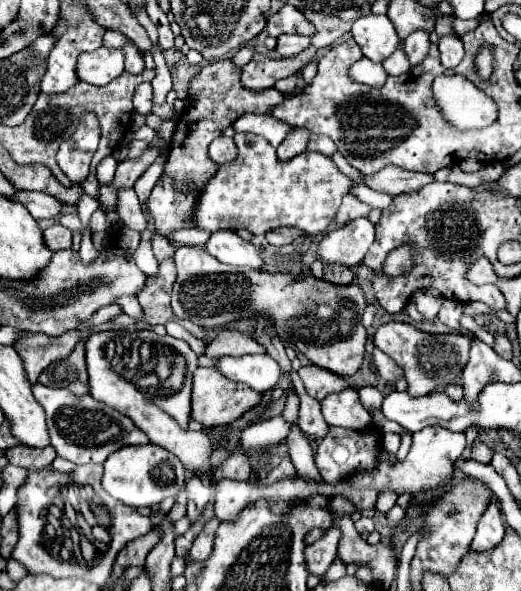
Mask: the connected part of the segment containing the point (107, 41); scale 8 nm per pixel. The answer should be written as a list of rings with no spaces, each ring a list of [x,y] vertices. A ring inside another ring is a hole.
[[[106,30],[103,36],[103,46],[107,48],[121,48],[125,43],[129,42],[126,36],[119,31]]]

